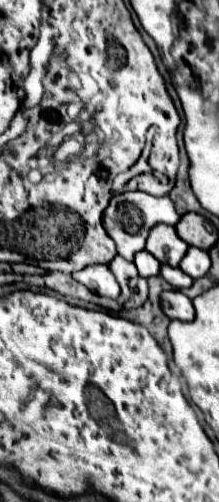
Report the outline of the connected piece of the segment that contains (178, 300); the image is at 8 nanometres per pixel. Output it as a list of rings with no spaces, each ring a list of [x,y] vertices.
[[[165,291],[161,295],[161,307],[169,319],[179,319],[179,321],[193,321],[195,319],[193,303],[181,291]]]

